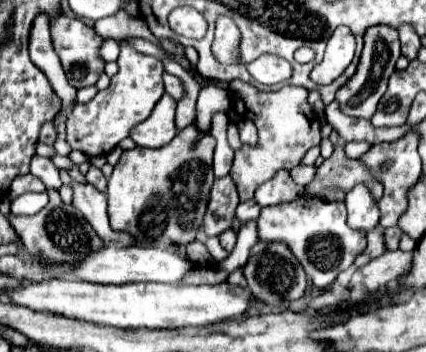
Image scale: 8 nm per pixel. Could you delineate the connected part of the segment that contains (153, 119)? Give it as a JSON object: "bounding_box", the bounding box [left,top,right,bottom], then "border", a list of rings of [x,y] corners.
{"bounding_box":[131,93,177,147],"border":[[[165,93],[161,101],[155,105],[153,113],[141,123],[131,129],[131,139],[139,147],[163,147],[173,141],[177,135],[175,127],[175,101]]]}

